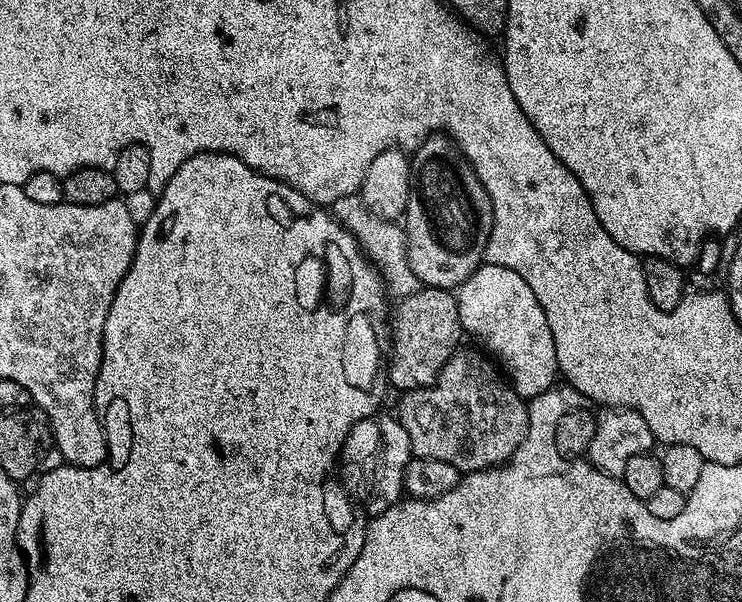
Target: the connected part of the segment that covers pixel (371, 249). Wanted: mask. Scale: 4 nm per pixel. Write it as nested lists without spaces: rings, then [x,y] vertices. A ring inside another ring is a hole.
[[[359,195],[338,198],[338,202],[330,205],[330,211],[334,219],[360,244],[360,250],[372,262],[386,281],[386,288],[396,298],[403,298],[419,292],[422,285],[420,279],[410,270],[410,258],[408,257],[408,239],[404,237],[403,227],[399,223],[384,220],[378,214],[374,214],[364,205]]]

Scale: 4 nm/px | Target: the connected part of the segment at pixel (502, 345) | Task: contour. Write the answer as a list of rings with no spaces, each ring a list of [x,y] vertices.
[[[481,263],[470,274],[470,278],[466,278],[466,282],[460,285],[455,298],[461,329],[467,335],[469,332],[481,344],[481,349],[489,348],[484,350],[502,365],[517,394],[531,398],[557,383],[554,338],[550,334],[546,314],[534,290],[530,290],[530,286],[526,286],[524,279],[514,270],[506,270],[506,266]]]

